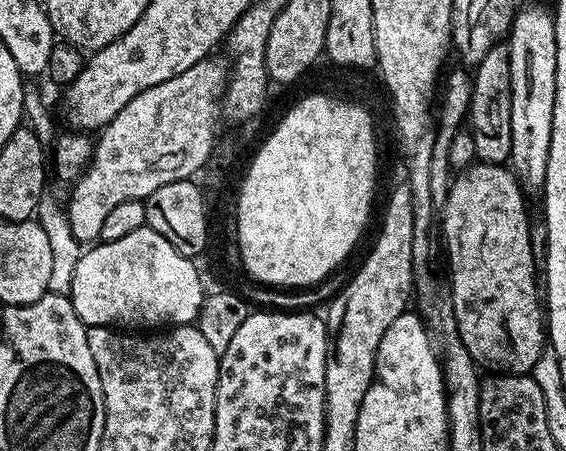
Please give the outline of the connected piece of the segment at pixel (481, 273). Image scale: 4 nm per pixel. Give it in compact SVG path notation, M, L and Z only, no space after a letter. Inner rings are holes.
M474 162L467 172L462 172L454 180L450 193L446 196L446 205L440 208L440 232L444 237L444 252L450 255L450 280L448 287L454 299L454 313L458 323L458 333L468 350L472 354L479 369L490 374L509 374L511 376L525 376L533 373L540 354L547 347L548 332L544 327L544 304L540 299L540 272L534 269L534 244L530 241L530 220L526 217L527 197L518 185L518 180L509 167L500 164L483 164Z

